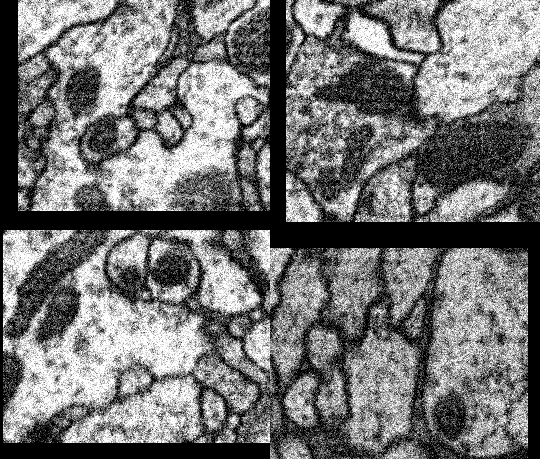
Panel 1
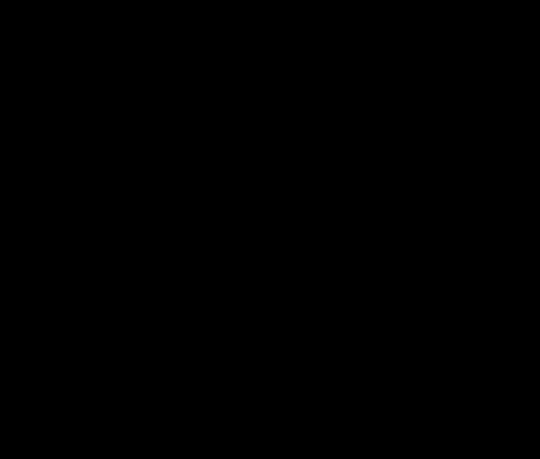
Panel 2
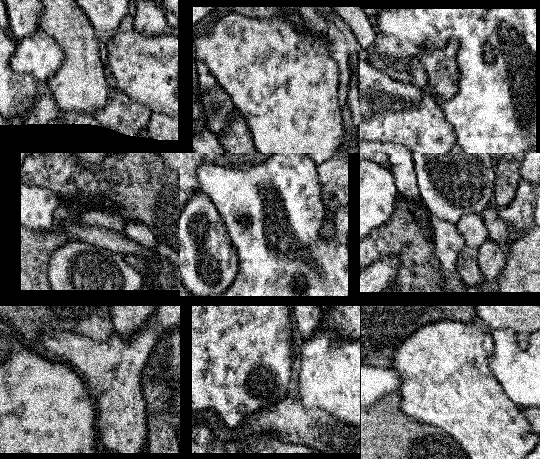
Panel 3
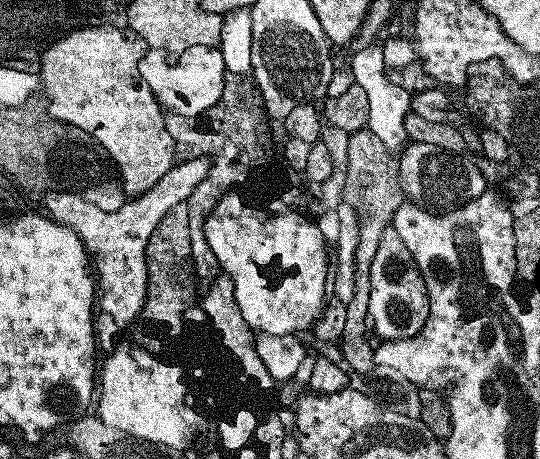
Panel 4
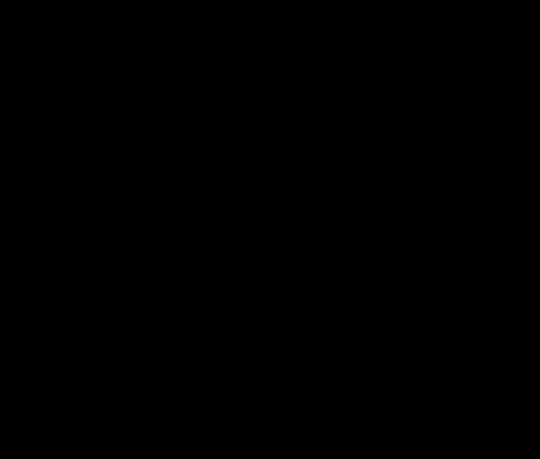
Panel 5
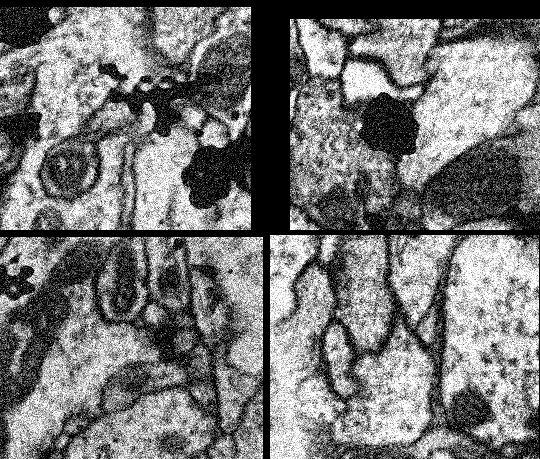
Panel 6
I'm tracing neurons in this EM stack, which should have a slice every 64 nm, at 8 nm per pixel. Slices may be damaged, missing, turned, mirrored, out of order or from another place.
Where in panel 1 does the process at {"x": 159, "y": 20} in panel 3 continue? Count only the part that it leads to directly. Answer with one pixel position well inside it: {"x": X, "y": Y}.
{"x": 214, "y": 408}

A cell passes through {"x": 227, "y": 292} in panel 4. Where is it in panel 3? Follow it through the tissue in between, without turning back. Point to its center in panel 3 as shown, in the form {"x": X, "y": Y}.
{"x": 80, "y": 85}

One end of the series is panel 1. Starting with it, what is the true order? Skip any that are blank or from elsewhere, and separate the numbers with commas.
1, 6, 4, 3

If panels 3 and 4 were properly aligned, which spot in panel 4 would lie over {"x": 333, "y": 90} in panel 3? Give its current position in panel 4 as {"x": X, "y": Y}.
{"x": 324, "y": 268}

